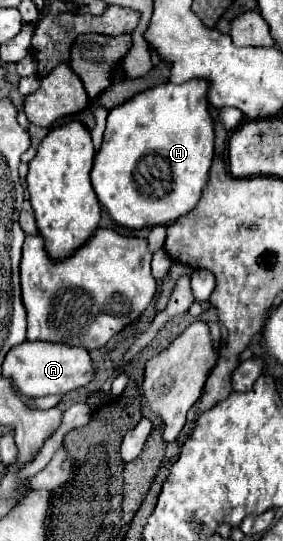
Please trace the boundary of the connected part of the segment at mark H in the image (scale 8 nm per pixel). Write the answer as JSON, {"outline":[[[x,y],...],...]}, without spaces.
{"outline":[[[205,80],[159,84],[109,112],[103,142],[91,168],[91,184],[99,202],[107,208],[117,224],[133,230],[153,228],[159,224],[169,226],[173,220],[189,212],[201,198],[201,190],[209,180],[215,146],[213,118],[207,110],[207,88],[209,84]]]}

